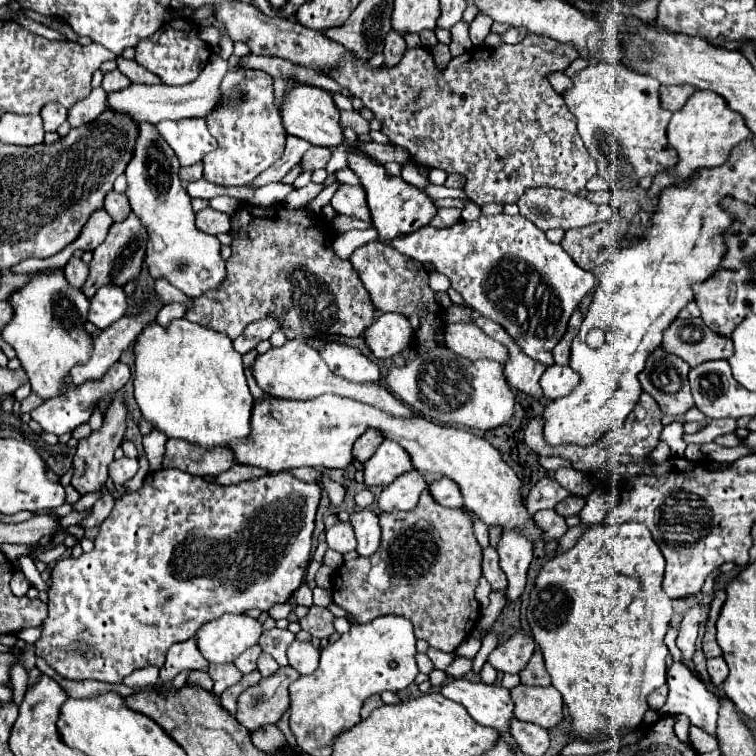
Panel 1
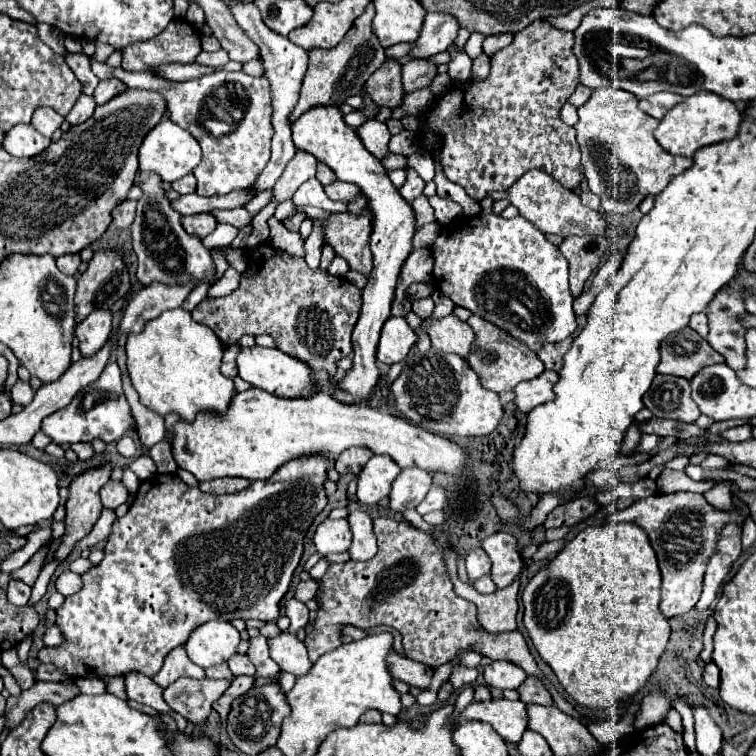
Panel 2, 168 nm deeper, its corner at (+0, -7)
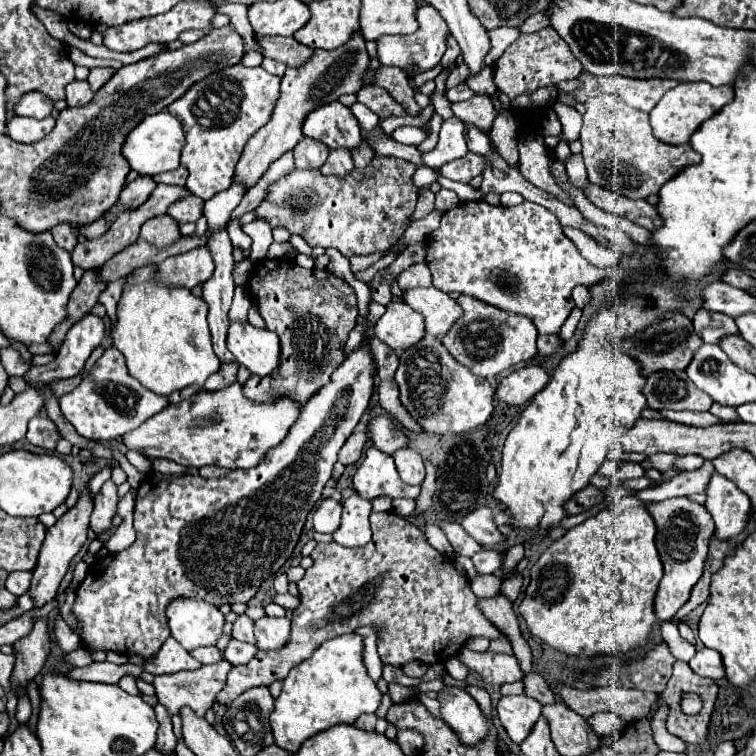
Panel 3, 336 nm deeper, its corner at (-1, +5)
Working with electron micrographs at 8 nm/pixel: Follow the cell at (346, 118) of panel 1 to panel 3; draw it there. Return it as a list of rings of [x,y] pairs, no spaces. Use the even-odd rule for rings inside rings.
[[[381,126],[373,128],[371,132],[365,134],[367,136],[367,144],[373,148],[375,156],[393,156],[393,158],[403,158],[413,162],[415,166],[421,166],[421,154],[415,146],[407,146],[407,144],[399,144],[397,140],[393,140],[391,136],[387,136]]]

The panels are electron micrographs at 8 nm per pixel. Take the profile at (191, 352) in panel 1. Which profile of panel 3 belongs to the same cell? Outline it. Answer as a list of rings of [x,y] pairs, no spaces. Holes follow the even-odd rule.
[[[143,266],[133,270],[133,278],[127,282],[121,300],[117,304],[117,324],[111,330],[113,346],[125,356],[129,374],[137,378],[145,388],[161,396],[171,394],[173,390],[183,390],[189,384],[203,386],[205,380],[219,370],[221,360],[215,356],[211,346],[211,334],[207,326],[207,302],[197,298],[187,288],[161,288],[151,282],[155,266]]]

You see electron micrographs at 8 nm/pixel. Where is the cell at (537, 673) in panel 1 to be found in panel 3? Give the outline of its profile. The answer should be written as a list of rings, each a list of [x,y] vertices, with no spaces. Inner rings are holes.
[[[529,672],[529,674],[523,678],[523,682],[525,682],[525,694],[527,694],[527,696],[539,700],[541,704],[551,704],[551,702],[555,702],[555,696],[553,696],[551,688],[549,688],[547,682],[541,678],[541,674]]]

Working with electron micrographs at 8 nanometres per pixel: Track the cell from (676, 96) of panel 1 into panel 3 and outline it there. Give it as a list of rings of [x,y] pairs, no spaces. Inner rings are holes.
[[[579,74],[579,80],[583,86],[575,90],[571,96],[559,96],[559,102],[565,104],[575,104],[575,102],[585,102],[591,96],[597,96],[599,92],[609,92],[609,94],[619,94],[629,106],[639,108],[643,112],[651,112],[661,96],[675,88],[679,82],[677,80],[661,80],[661,78],[649,78],[649,80],[633,80],[625,76],[593,76],[593,74]]]

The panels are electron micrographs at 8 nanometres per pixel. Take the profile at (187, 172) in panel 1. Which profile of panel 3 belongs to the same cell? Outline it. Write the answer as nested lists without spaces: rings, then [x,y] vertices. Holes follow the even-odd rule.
[[[179,166],[177,170],[157,174],[153,180],[155,180],[155,182],[165,182],[165,184],[179,184],[179,186],[183,186],[183,184],[185,184],[185,180],[187,180],[187,168]]]

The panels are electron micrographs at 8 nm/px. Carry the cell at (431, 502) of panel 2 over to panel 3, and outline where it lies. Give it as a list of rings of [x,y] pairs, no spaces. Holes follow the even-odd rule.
[[[375,446],[365,452],[365,458],[353,476],[353,486],[357,494],[367,500],[377,496],[416,499],[421,491],[420,486],[407,486],[397,476],[393,456],[379,452]]]

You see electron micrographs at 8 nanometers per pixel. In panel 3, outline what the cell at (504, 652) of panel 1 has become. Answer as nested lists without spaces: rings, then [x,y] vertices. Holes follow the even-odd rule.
[[[463,648],[457,658],[471,670],[475,670],[489,684],[507,684],[523,680],[523,670],[513,654],[491,654],[491,652],[471,652]]]

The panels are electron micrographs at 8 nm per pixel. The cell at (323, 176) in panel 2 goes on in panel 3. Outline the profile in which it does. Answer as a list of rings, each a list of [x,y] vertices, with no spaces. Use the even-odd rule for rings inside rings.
[[[303,138],[295,146],[295,166],[301,170],[319,170],[327,160],[327,156],[329,156],[329,148],[319,140]]]

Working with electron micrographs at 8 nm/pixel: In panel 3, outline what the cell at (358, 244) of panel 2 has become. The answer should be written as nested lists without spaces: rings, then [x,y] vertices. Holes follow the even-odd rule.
[[[373,158],[373,162],[365,170],[353,168],[353,172],[345,178],[323,176],[319,170],[295,170],[291,176],[281,178],[271,186],[267,198],[261,202],[261,206],[255,212],[257,218],[269,220],[273,228],[285,226],[291,234],[301,234],[309,246],[323,246],[323,248],[333,246],[345,258],[384,252],[396,244],[401,234],[405,232],[409,216],[415,210],[417,186],[413,186],[411,182],[415,168],[417,166],[407,160]]]

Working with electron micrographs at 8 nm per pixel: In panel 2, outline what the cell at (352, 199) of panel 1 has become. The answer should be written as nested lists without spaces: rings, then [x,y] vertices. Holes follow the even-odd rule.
[[[336,180],[334,184],[330,186],[324,186],[324,192],[330,200],[344,200],[344,202],[350,202],[354,200],[354,196],[360,192],[360,188],[356,184],[350,184],[350,182],[342,182],[342,180]]]

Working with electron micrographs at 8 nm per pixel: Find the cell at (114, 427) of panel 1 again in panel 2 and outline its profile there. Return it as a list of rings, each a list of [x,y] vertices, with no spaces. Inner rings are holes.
[[[110,464],[96,468],[96,470],[86,470],[84,474],[76,476],[74,482],[70,484],[70,498],[66,502],[66,532],[58,548],[54,550],[54,560],[64,562],[68,554],[74,550],[74,544],[82,540],[96,520],[100,518],[102,512],[102,502],[100,502],[100,488],[110,480]]]

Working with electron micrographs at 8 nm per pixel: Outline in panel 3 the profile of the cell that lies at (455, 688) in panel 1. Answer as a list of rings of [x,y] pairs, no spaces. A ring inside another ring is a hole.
[[[525,694],[503,696],[497,702],[497,716],[505,730],[509,732],[509,738],[521,744],[525,736],[531,732],[537,718],[541,716],[541,704]]]

